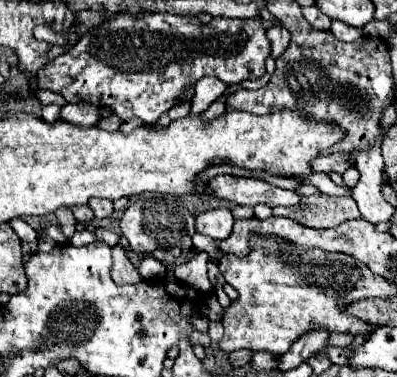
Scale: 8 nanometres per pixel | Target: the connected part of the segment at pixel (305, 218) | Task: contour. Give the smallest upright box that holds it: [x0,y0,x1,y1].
[273,193,361,229]

